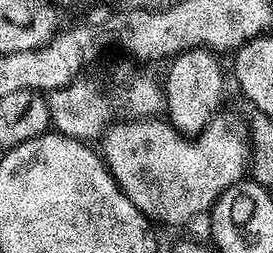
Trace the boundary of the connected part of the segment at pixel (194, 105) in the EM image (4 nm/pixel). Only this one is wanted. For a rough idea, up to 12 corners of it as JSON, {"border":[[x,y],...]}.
{"border":[[189,48],[165,65],[164,112],[197,134],[219,111],[219,57]]}

